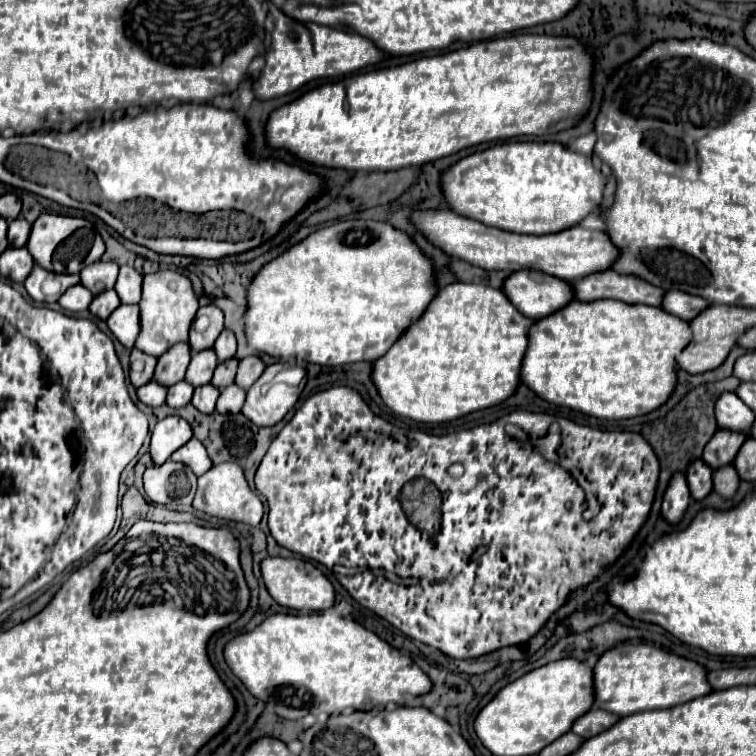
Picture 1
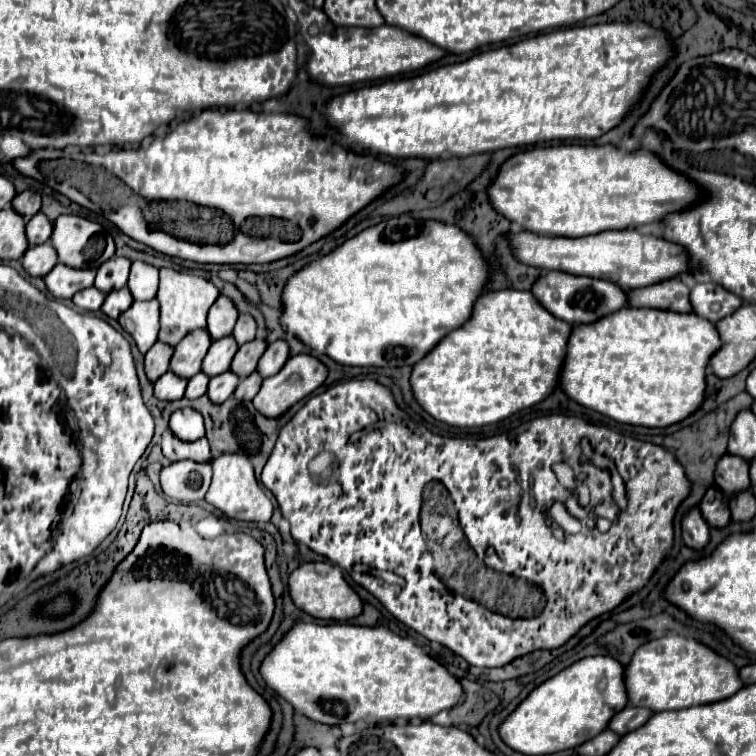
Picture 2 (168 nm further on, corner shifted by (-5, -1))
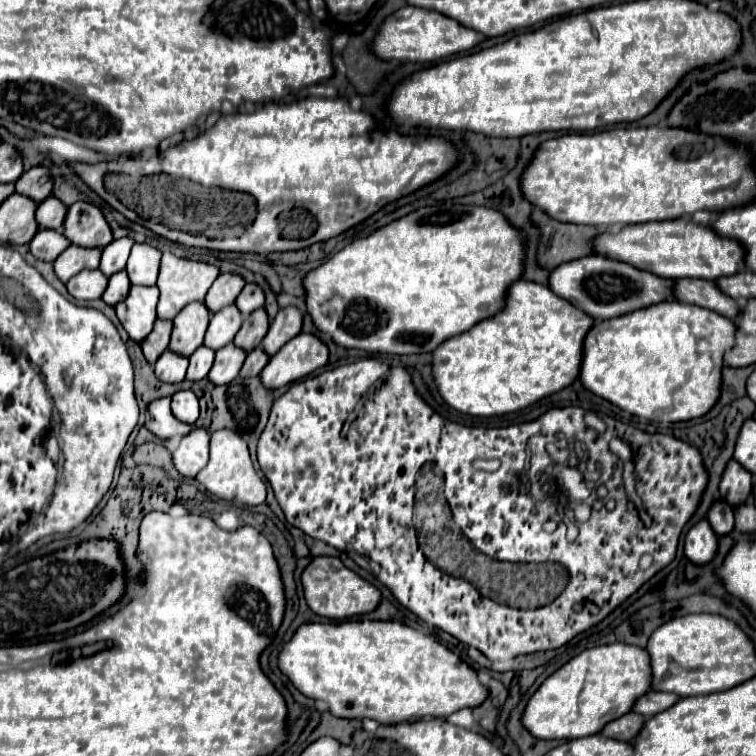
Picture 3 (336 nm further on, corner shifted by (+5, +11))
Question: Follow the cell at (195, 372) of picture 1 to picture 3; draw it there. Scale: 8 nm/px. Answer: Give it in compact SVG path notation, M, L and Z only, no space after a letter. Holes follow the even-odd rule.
M234 304L222 308L220 312L216 312L210 318L210 326L208 326L208 332L204 338L204 346L212 348L214 352L220 350L222 346L226 346L234 340L240 326L242 326L242 314L238 312L238 308Z

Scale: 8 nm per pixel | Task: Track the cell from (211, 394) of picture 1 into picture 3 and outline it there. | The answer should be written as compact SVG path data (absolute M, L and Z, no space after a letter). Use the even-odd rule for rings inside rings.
M228 344L228 346L220 348L216 352L212 370L208 372L208 380L212 384L228 384L228 382L232 382L238 376L244 358L246 358L246 352L236 348L234 344Z

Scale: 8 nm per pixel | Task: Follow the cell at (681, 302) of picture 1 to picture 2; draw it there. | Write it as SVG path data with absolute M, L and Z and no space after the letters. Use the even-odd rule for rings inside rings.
M704 282L704 284L696 284L692 288L692 306L694 306L694 314L710 320L710 322L720 322L722 318L730 316L732 312L736 312L742 306L742 298L734 296L732 292L724 290L720 284L716 282Z

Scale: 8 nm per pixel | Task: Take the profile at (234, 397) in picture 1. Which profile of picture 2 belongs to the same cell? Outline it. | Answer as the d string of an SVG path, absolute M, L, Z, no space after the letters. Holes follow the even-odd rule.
M258 372L242 378L240 384L238 384L238 388L236 388L236 392L234 392L236 400L252 400L252 398L258 394L258 390L260 390L262 380L264 380L264 378L262 378Z

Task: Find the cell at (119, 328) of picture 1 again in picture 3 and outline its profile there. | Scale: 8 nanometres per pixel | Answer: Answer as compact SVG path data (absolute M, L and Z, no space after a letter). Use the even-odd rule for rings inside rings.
M132 286L128 296L116 304L116 316L134 342L142 342L154 326L158 304L156 286Z

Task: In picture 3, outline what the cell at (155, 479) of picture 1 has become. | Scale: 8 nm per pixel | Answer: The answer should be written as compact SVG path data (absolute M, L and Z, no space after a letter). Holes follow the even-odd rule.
M194 428L182 438L180 446L172 452L172 464L180 476L196 478L196 474L208 464L210 434L204 428Z

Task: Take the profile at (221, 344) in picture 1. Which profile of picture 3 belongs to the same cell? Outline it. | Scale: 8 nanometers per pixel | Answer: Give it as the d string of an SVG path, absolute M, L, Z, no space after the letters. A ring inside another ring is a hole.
M246 284L236 298L236 306L240 308L240 314L246 318L250 316L256 308L264 306L264 292L256 284Z

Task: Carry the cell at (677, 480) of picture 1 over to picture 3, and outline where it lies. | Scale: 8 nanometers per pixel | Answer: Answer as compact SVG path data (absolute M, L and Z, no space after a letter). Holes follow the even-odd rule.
M708 520L696 522L684 536L684 554L694 564L706 564L716 552L716 534Z

